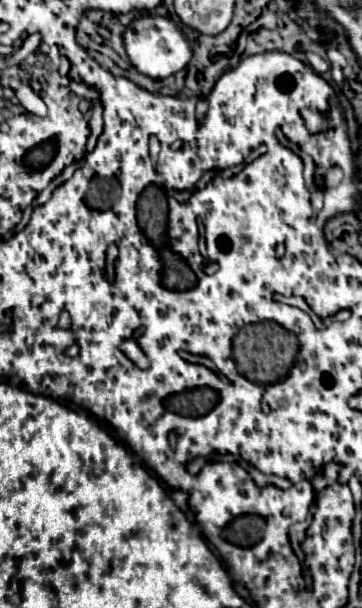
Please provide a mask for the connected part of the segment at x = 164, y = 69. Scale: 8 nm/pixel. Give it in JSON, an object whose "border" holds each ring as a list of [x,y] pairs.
{"border":[[[142,16],[134,20],[124,32],[124,44],[134,68],[154,80],[168,78],[178,70],[186,68],[192,56],[184,34],[178,30],[178,26],[172,20],[162,16]]]}

